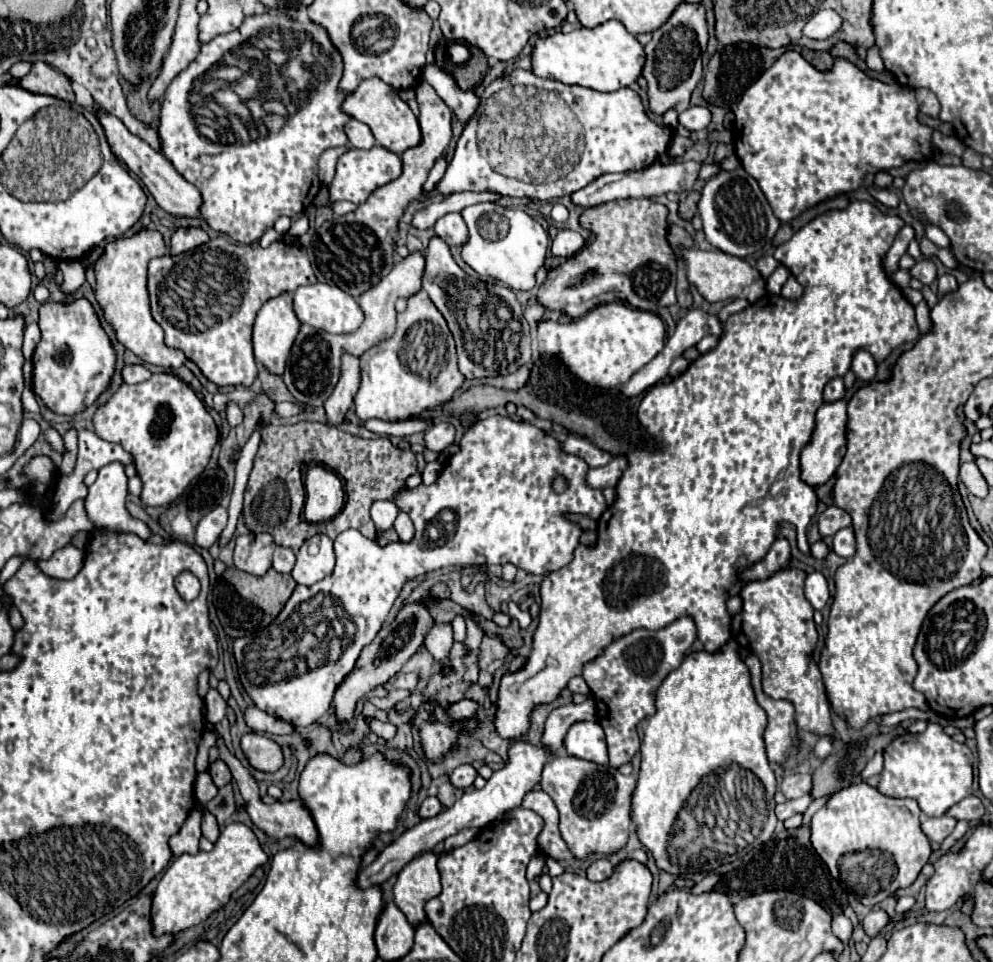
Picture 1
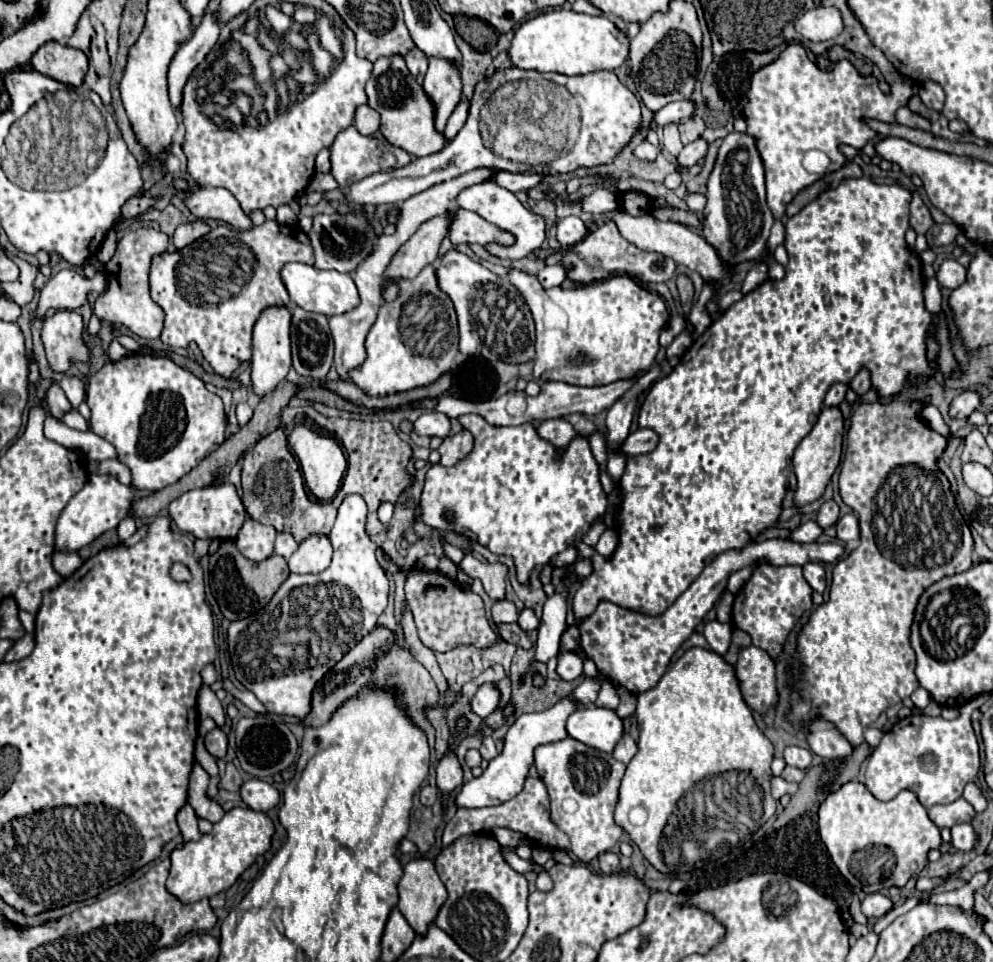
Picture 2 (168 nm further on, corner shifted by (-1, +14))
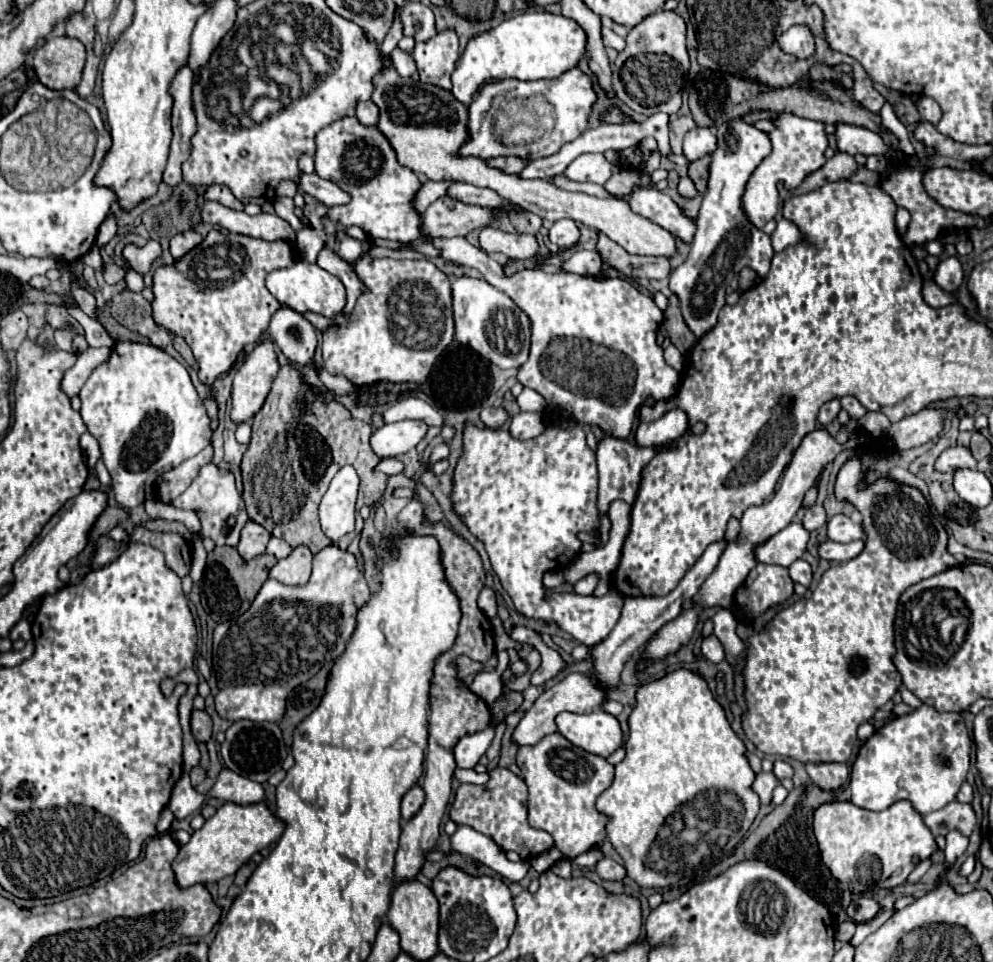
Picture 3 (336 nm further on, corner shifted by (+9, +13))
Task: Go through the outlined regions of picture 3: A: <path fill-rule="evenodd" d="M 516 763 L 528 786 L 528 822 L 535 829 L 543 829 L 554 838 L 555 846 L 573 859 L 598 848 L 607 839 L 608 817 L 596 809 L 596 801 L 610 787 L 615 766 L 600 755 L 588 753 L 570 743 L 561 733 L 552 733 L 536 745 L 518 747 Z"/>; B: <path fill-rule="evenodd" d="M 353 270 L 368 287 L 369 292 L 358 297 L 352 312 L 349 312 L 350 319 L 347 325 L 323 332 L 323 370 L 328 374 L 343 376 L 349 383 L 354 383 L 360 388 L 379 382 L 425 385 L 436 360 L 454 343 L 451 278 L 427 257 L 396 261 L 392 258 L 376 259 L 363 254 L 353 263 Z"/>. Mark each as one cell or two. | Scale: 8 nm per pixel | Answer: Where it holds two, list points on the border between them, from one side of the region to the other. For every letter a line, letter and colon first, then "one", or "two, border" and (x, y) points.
A: one
B: one

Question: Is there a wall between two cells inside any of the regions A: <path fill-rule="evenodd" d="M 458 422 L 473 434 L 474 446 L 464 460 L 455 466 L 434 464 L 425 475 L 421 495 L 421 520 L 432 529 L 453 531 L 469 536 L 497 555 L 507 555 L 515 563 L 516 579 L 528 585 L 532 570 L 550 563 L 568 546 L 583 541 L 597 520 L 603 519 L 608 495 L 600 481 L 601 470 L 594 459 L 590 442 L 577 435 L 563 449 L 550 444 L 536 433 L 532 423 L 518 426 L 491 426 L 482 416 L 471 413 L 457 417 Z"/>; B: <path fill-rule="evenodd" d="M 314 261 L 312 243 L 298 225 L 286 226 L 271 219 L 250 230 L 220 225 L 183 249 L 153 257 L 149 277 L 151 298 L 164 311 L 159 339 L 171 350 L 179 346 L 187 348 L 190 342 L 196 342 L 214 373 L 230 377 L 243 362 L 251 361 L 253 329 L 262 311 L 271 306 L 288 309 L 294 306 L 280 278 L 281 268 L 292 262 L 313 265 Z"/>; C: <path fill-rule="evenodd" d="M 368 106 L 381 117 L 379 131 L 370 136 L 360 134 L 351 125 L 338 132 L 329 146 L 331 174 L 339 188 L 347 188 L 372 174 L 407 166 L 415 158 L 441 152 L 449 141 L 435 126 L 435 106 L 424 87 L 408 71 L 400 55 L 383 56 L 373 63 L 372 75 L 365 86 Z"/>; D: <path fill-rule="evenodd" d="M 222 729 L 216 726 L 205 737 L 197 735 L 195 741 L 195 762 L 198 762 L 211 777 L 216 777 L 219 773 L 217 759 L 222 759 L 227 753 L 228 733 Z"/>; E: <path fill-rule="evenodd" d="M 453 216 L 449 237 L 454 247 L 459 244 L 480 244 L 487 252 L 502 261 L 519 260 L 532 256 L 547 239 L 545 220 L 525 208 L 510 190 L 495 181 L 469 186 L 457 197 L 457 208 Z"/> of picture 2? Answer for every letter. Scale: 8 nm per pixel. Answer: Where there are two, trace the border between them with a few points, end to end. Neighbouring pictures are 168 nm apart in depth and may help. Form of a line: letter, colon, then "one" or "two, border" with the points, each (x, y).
A: one
B: one
C: two, border (378, 131), (390, 143), (396, 147), (401, 147), (412, 157)
D: two, border (205, 737), (203, 740), (204, 746), (216, 759)
E: two, border (457, 208), (474, 211), (515, 237), (513, 244), (488, 243), (484, 246)

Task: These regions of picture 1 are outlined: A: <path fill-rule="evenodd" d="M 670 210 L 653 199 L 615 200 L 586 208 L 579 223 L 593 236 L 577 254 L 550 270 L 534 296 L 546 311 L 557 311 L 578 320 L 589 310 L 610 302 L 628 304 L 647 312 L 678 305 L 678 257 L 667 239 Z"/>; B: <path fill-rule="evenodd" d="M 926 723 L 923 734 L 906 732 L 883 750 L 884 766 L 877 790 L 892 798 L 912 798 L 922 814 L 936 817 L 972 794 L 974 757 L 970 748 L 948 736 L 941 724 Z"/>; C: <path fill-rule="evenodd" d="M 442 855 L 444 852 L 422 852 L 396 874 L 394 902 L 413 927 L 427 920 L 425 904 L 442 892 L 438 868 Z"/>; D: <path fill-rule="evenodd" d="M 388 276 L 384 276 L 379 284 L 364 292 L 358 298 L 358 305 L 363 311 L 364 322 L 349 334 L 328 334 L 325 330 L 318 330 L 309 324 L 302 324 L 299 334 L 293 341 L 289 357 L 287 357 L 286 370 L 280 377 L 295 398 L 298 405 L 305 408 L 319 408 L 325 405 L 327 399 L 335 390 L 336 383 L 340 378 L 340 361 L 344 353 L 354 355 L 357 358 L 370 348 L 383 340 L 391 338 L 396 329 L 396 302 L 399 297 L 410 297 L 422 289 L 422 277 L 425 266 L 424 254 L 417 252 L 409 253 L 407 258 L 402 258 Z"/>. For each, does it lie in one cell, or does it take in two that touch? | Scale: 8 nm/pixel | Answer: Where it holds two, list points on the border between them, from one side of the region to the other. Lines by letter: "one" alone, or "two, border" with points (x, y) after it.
A: one
B: one
C: one
D: one

